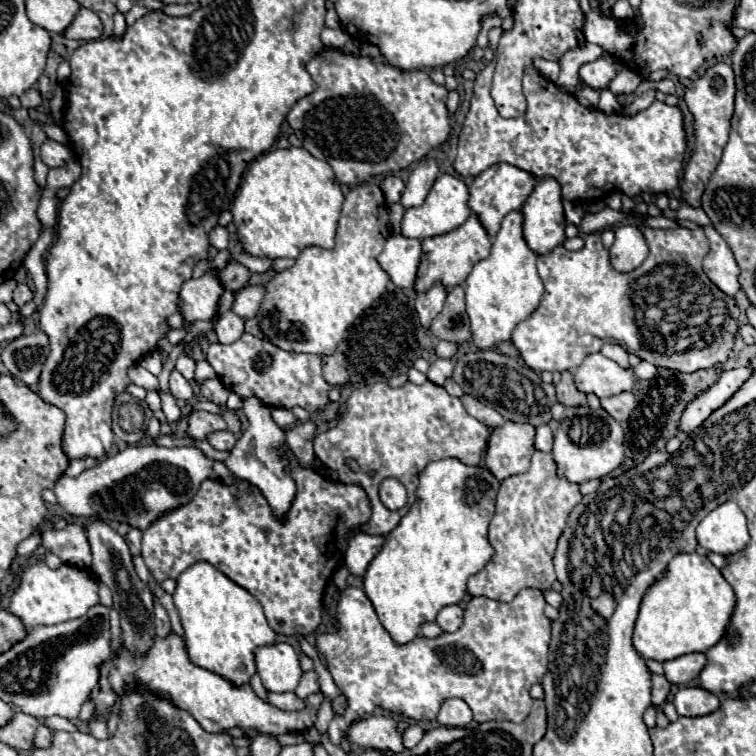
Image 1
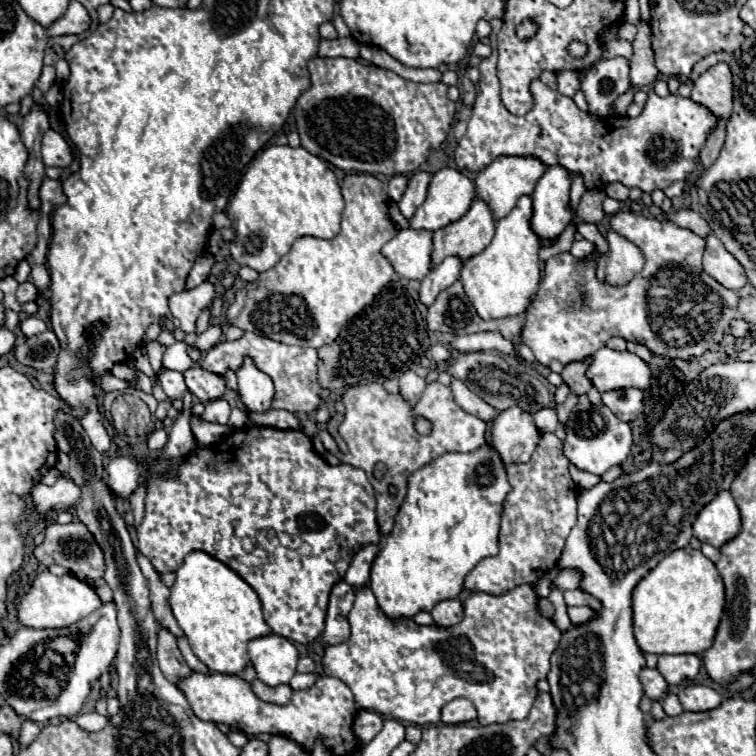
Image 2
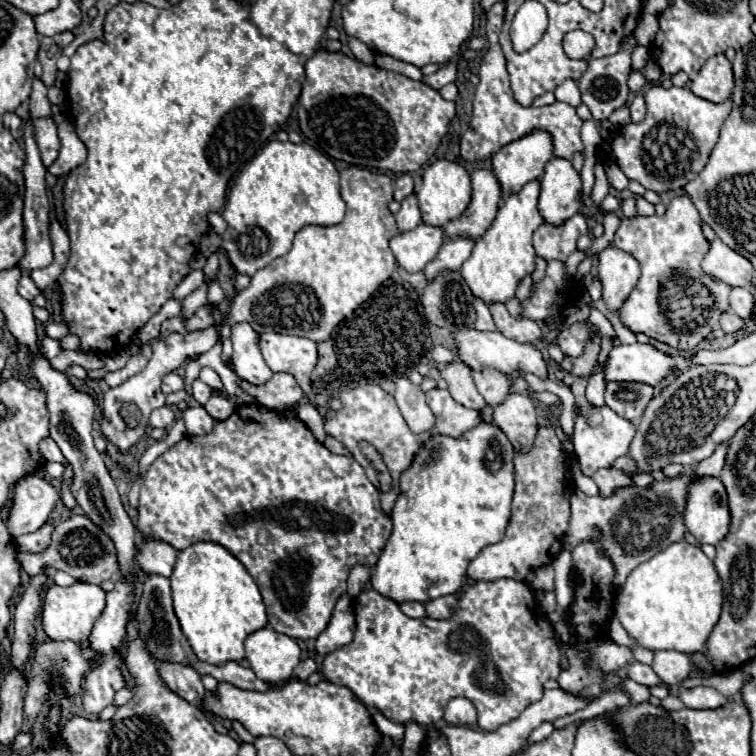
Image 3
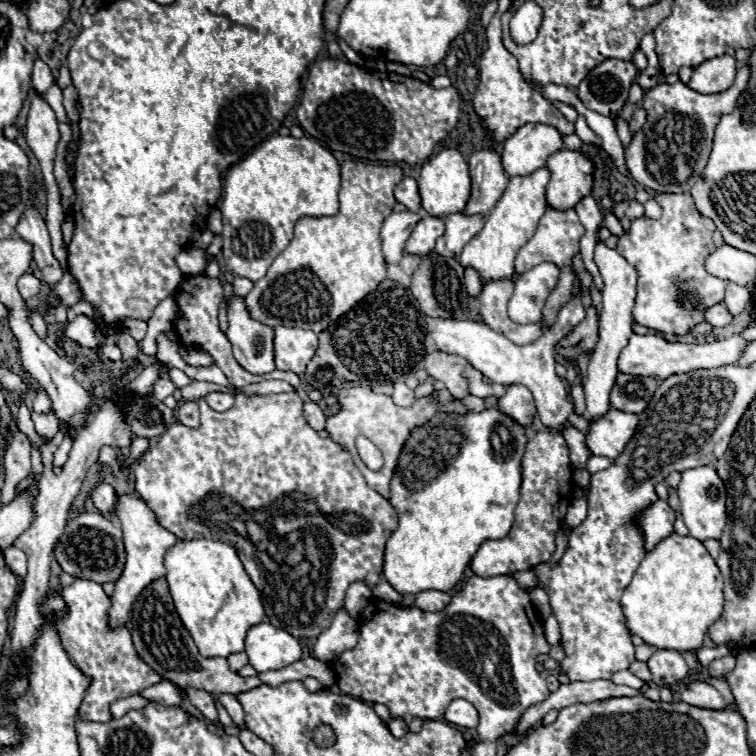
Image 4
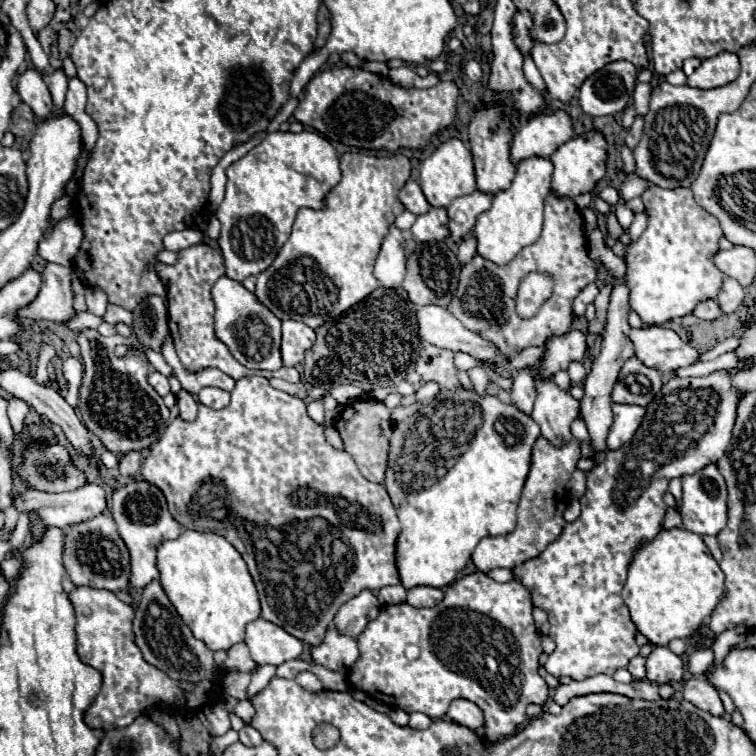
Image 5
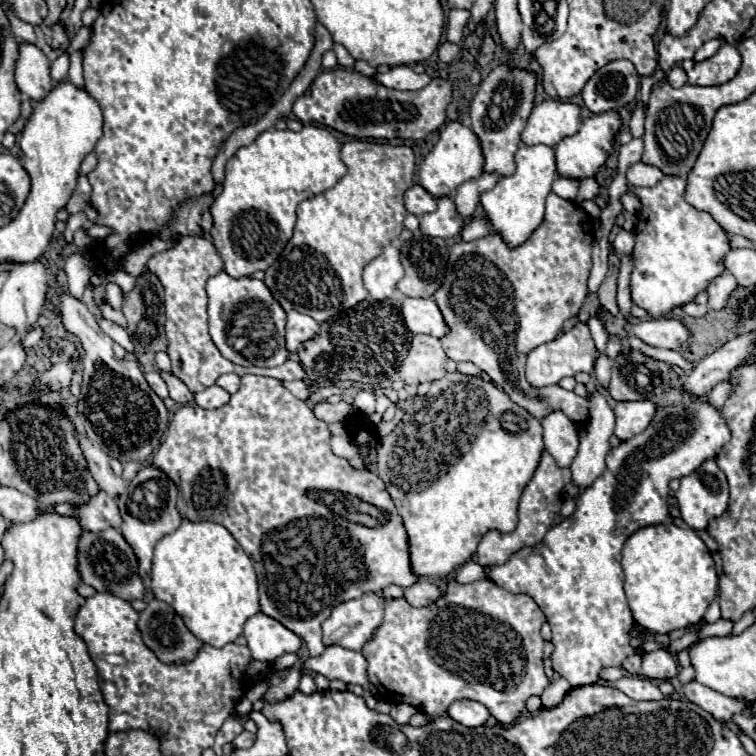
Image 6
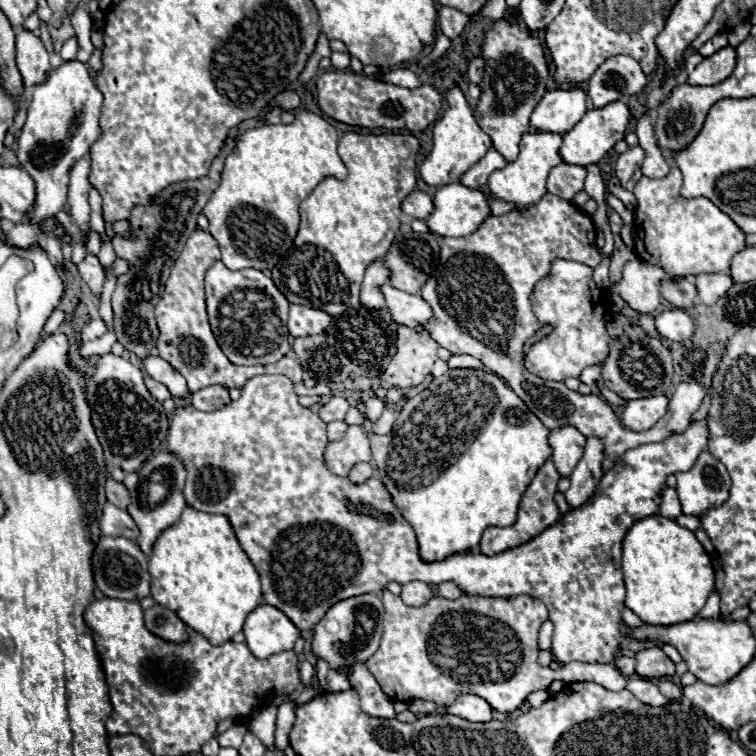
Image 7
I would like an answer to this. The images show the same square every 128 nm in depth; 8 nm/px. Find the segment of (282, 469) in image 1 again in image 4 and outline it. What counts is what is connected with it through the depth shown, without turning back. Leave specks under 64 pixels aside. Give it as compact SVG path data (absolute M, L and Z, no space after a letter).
M230 298L226 336L234 346L236 362L250 374L270 374L276 368L272 360L272 328L252 320L242 298Z

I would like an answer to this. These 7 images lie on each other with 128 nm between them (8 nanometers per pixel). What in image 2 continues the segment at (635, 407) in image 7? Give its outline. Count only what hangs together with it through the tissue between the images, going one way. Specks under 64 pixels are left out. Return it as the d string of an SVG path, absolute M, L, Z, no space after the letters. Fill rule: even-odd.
M586 396L580 398L580 402L570 412L570 420L566 426L566 440L564 440L564 456L574 464L578 470L602 476L612 466L622 464L632 448L632 430L626 422L618 420L604 404L594 406ZM586 426L586 428L584 428Z

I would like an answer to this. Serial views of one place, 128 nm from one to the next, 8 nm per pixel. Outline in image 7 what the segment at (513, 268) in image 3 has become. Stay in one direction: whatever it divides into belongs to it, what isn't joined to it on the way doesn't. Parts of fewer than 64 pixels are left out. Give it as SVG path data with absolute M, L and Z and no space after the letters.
M528 130L522 136L520 142L520 154L516 158L516 162L506 164L502 170L496 170L490 178L488 178L488 190L492 198L504 200L504 202L512 202L516 210L528 210L532 206L536 206L540 202L540 198L546 194L546 180L548 180L548 172L562 162L558 148L562 144L562 136L560 134L550 134L550 132L532 132Z

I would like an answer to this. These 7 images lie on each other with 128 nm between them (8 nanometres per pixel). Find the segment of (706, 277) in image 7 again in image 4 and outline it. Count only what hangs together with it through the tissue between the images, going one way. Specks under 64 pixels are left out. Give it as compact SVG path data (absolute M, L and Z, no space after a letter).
M728 284L726 288L726 298L724 298L724 304L726 308L736 316L740 314L750 302L750 292L744 288L744 286L738 286L738 284Z

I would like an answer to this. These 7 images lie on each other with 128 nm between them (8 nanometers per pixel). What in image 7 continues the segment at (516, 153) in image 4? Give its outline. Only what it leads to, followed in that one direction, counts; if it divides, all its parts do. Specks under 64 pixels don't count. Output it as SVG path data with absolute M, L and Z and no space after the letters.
M550 90L530 116L530 130L554 132L564 136L586 112L586 94L582 90Z

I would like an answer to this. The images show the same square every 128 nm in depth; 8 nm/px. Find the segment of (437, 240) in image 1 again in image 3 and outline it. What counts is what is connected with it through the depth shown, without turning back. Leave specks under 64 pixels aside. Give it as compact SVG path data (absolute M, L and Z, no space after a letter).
M476 170L472 174L472 202L464 214L450 220L442 230L446 240L470 238L478 240L492 226L500 206L500 184L490 170Z

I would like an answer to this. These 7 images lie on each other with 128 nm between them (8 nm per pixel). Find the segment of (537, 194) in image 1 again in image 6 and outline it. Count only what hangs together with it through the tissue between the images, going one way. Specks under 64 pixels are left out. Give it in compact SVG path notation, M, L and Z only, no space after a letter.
M604 112L600 116L594 114L582 122L580 130L574 136L560 140L558 146L554 148L558 176L564 176L568 180L584 180L584 178L596 176L596 172L604 166L608 154L612 152L612 144L614 144L614 128L612 126L618 126L618 130L622 128L616 112Z

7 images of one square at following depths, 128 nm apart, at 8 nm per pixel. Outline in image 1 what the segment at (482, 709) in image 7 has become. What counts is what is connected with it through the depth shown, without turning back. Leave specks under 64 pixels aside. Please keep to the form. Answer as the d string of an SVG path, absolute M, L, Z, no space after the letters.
M450 698L440 706L438 718L436 718L442 726L456 726L456 728L464 728L472 722L472 710L470 706L460 700L460 698Z

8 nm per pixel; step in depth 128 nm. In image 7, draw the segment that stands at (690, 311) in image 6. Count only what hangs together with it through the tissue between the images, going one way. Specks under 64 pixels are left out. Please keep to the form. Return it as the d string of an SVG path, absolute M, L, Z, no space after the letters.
M664 280L660 292L670 304L682 310L692 308L698 302L696 286L690 280Z

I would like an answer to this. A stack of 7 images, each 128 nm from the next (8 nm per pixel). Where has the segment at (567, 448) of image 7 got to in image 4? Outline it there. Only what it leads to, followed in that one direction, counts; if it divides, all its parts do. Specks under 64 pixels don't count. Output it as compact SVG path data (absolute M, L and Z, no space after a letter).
M580 290L578 296L574 296L566 306L562 306L562 310L558 312L556 324L552 328L544 328L544 334L540 336L540 340L526 344L526 346L512 344L504 334L488 328L484 322L434 320L432 326L434 326L434 342L436 342L438 350L466 358L478 372L482 372L492 382L498 382L504 386L524 384L534 394L540 422L546 428L558 430L566 422L568 414L572 412L572 402L566 400L566 386L562 384L560 376L556 378L554 344L564 334L568 334L578 322L582 322L582 318L584 318L584 306L582 306L582 290Z

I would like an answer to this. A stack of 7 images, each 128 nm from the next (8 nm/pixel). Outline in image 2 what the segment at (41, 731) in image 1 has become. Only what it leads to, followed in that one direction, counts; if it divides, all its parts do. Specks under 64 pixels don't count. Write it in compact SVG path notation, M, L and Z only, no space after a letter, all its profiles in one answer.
M26 720L26 722L24 722L24 728L22 728L22 734L26 736L26 740L22 738L20 742L22 742L22 744L30 744L30 742L34 742L34 740L36 740L36 736L40 734L40 728L38 728L38 724L36 724L36 722Z

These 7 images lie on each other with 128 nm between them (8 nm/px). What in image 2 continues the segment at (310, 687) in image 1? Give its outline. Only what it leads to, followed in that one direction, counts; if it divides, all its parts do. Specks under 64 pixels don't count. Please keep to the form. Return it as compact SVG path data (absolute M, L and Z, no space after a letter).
M296 674L290 680L290 688L292 690L306 690L306 688L314 686L314 682L316 682L316 674Z

